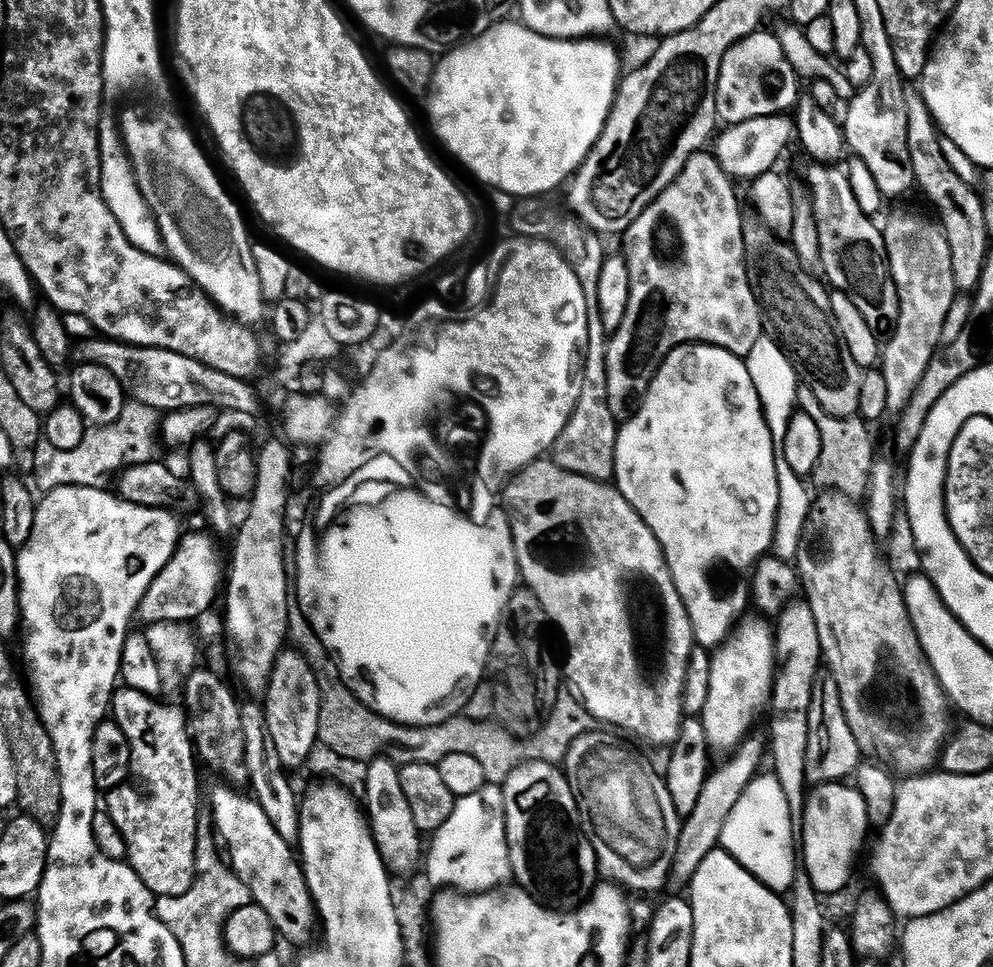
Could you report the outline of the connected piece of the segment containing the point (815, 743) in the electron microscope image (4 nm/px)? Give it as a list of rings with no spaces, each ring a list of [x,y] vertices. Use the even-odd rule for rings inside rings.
[[[827,678],[817,679],[816,685],[814,686],[814,694],[812,695],[812,701],[810,702],[810,714],[808,715],[808,749],[806,750],[806,774],[808,775],[807,783],[815,786],[817,784],[835,784],[837,782],[847,781],[847,776],[850,777],[861,767],[862,764],[862,753],[858,742],[854,738],[854,734],[850,730],[850,722],[846,722],[846,714],[842,710],[842,698],[840,697],[840,691],[838,690],[838,682],[836,679]]]

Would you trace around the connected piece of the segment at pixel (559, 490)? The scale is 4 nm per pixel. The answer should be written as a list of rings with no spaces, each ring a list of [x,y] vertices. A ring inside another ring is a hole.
[[[539,458],[526,465],[515,476],[507,481],[502,488],[504,496],[503,511],[508,513],[508,521],[512,527],[512,537],[516,547],[516,561],[520,567],[523,583],[528,583],[531,595],[542,607],[545,617],[560,627],[564,640],[568,643],[568,661],[564,664],[564,672],[568,675],[568,684],[576,699],[581,700],[586,710],[592,715],[593,721],[611,726],[613,729],[625,728],[633,732],[640,740],[649,740],[655,746],[672,746],[682,733],[680,720],[685,719],[684,714],[684,687],[686,686],[686,670],[690,662],[690,654],[694,647],[692,623],[686,614],[686,606],[674,586],[674,578],[668,569],[662,546],[658,538],[642,522],[642,518],[626,502],[626,498],[611,483],[586,478],[582,474],[574,474],[570,470],[562,470],[552,458]]]

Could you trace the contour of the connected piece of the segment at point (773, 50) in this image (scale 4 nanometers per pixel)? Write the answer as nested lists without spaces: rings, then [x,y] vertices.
[[[764,31],[751,32],[728,51],[726,58],[722,58],[716,87],[716,115],[725,125],[782,116],[791,113],[792,107],[797,107],[802,80],[783,53],[777,33]]]

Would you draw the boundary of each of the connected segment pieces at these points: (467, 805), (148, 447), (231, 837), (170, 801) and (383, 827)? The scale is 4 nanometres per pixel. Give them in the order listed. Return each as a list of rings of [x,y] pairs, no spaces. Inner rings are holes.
[[[490,792],[486,793],[476,793],[470,796],[459,797],[456,801],[456,806],[450,814],[450,818],[443,823],[443,826],[439,828],[436,833],[431,835],[430,848],[426,850],[426,855],[424,858],[424,873],[429,878],[430,882],[435,888],[449,888],[452,890],[457,890],[466,894],[471,894],[473,892],[488,892],[492,888],[499,887],[508,878],[511,873],[511,864],[508,861],[508,835],[505,832],[505,816],[504,816],[504,806],[503,806],[503,795],[496,792],[494,795],[490,795]]]
[[[128,402],[112,424],[89,427],[74,450],[58,450],[48,440],[41,439],[33,454],[31,475],[44,494],[65,486],[96,486],[107,476],[115,477],[125,466],[153,463],[157,459],[156,438],[158,442],[161,432],[161,413],[145,404]]]
[[[226,788],[218,789],[216,816],[214,815],[215,831],[226,849],[232,871],[248,887],[254,903],[266,910],[266,914],[270,914],[276,924],[277,933],[283,939],[285,936],[292,944],[304,944],[311,938],[315,928],[317,931],[318,913],[301,861],[294,855],[293,845],[286,843],[278,830],[274,830],[270,818],[266,818],[255,799],[247,799],[243,800]]]
[[[124,686],[117,691],[116,695],[112,697],[112,707],[110,709],[111,719],[116,721],[116,725],[122,730],[122,734],[126,734],[126,738],[130,742],[130,754],[132,755],[132,772],[140,780],[145,780],[148,783],[148,788],[152,791],[152,797],[145,802],[144,805],[140,804],[124,804],[123,791],[117,790],[115,792],[107,793],[106,809],[112,815],[113,821],[117,826],[117,830],[124,836],[125,845],[128,848],[127,863],[131,864],[132,868],[140,877],[142,882],[147,888],[152,891],[153,897],[159,898],[161,896],[181,896],[186,894],[186,890],[190,890],[190,886],[196,880],[196,839],[198,838],[198,826],[202,819],[200,813],[200,776],[196,773],[196,764],[198,765],[198,753],[193,745],[190,735],[190,724],[186,719],[185,713],[180,712],[172,705],[172,702],[164,702],[168,704],[159,704],[161,701],[154,696],[147,696],[145,693],[140,693],[136,689]]]
[[[377,758],[371,761],[367,768],[362,804],[366,809],[366,819],[371,827],[372,836],[376,840],[380,856],[384,860],[384,866],[393,877],[411,877],[422,864],[422,846],[420,850],[422,833],[418,830],[418,826],[414,826],[410,804],[406,802],[406,794],[402,794],[400,768],[388,758]]]

